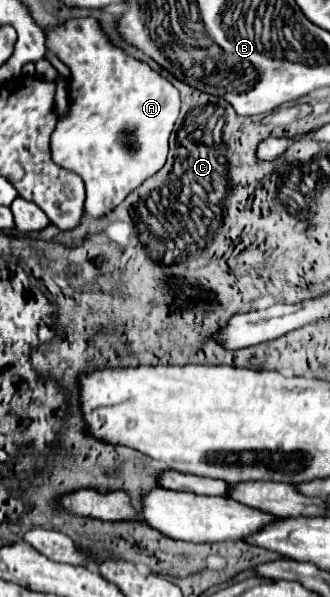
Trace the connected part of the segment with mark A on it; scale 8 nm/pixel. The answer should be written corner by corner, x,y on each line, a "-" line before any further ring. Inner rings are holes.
93,17
67,19
61,25
45,29
45,47
57,55
71,71
69,75
69,111
57,121
51,135
51,157
63,169
79,175
85,183
85,209
93,217
101,217
117,207
127,193
139,187
147,177
155,175
167,159
169,135
179,115
179,91
159,71
115,47
101,23

